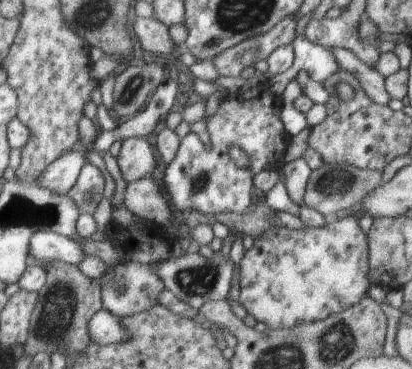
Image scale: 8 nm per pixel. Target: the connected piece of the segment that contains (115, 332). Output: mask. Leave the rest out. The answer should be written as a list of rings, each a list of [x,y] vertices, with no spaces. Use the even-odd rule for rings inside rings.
[[[103,308],[96,312],[88,324],[91,342],[99,346],[109,346],[129,339],[129,331],[121,325],[120,318]]]

